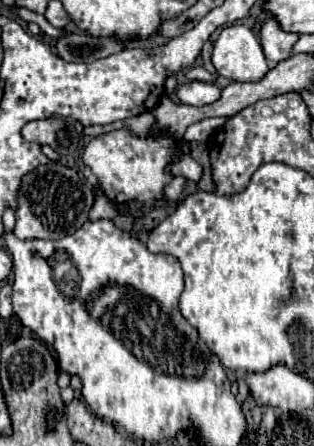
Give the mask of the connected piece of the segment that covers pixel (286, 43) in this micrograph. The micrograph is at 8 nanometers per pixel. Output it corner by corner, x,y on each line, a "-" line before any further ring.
268,18
264,22
258,36
260,36
260,44
262,44
266,58
274,60
274,62
282,62
282,60
290,58
292,46
298,40
298,34
290,34
290,32
280,30
276,20
272,20
272,18

